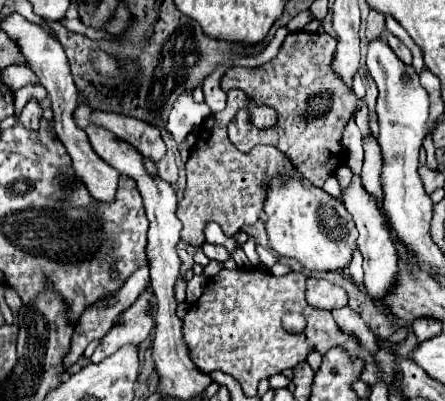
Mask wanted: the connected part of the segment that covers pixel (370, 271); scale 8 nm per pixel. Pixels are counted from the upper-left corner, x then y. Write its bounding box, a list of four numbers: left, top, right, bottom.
[343,176,399,308]

